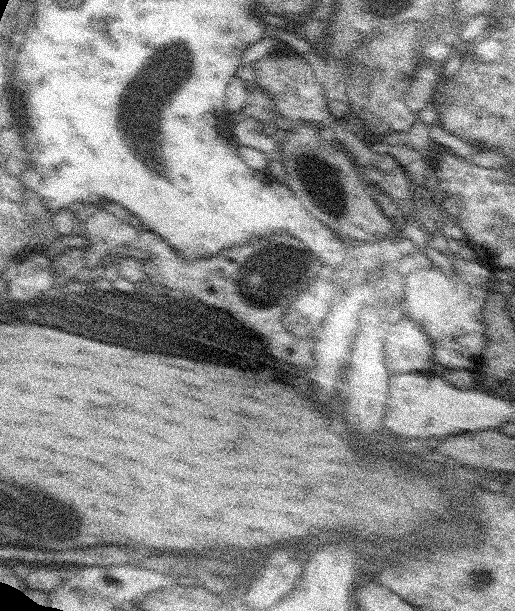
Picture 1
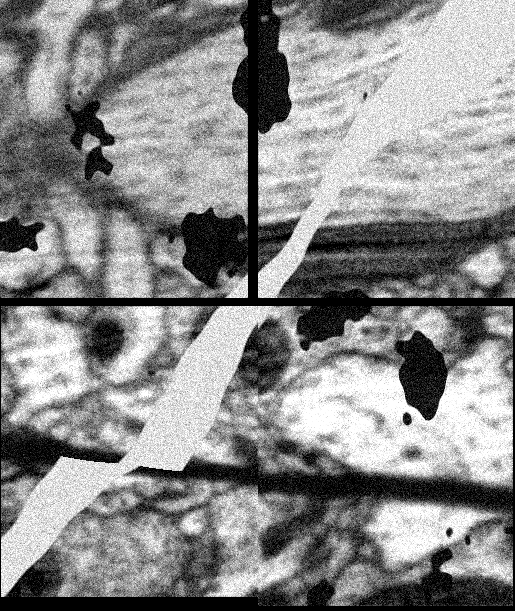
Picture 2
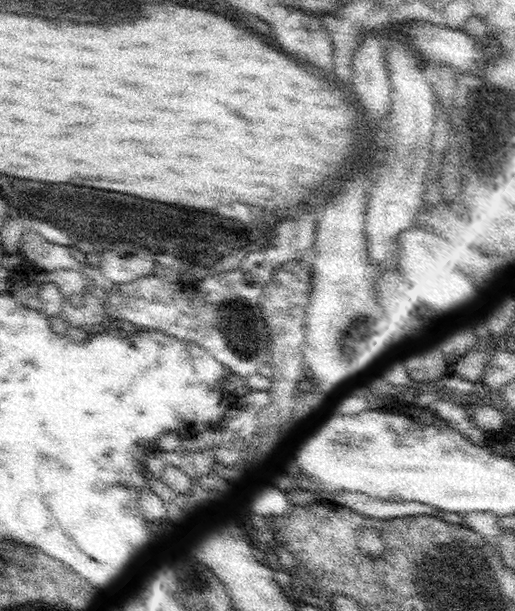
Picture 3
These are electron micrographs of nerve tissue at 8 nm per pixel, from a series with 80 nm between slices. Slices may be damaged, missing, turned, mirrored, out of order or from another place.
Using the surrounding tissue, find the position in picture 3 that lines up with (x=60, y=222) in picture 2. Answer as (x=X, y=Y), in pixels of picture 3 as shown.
(x=405, y=235)

